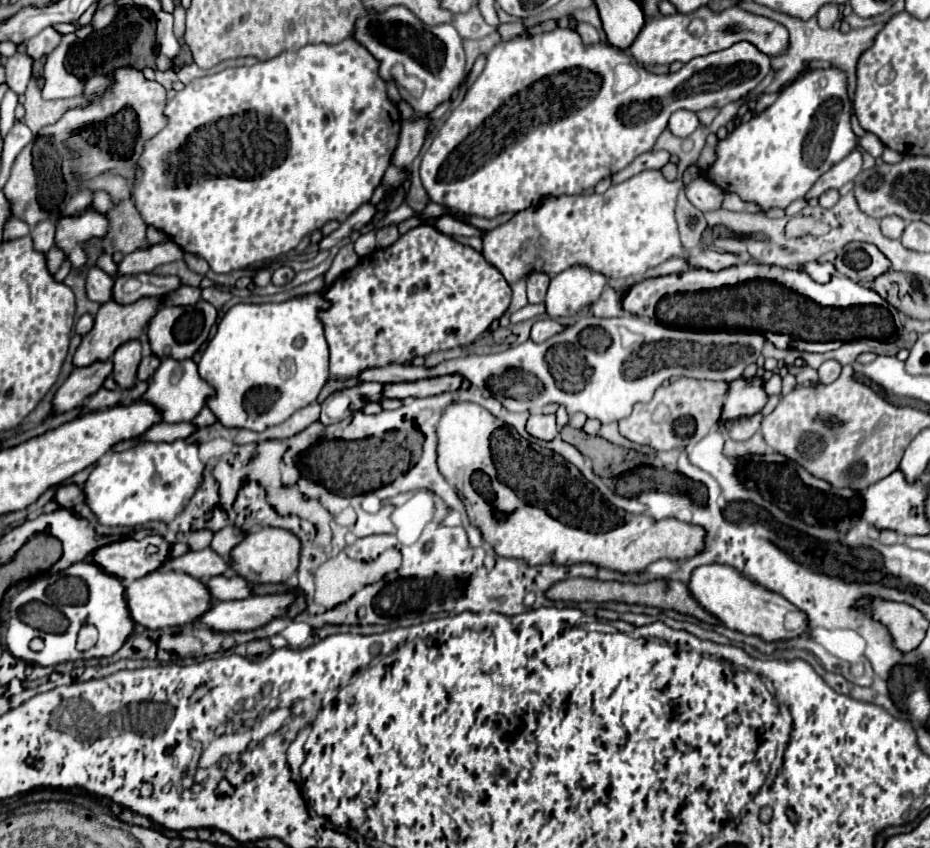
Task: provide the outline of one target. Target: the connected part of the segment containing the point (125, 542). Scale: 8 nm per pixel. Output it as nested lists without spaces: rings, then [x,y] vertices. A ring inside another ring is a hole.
[[[146,535],[140,541],[126,537],[98,547],[92,553],[92,561],[124,585],[130,585],[130,581],[162,567],[168,559],[168,549],[170,545],[160,535]]]

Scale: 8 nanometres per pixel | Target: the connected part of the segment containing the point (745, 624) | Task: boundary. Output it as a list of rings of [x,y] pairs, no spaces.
[[[710,563],[696,567],[688,581],[690,595],[704,607],[710,615],[714,615],[728,629],[736,629],[746,635],[758,635],[764,641],[780,641],[798,637],[808,627],[806,615],[798,611],[792,603],[788,603],[782,595],[772,593],[768,589],[756,589],[752,581],[744,581],[736,569],[720,563]]]

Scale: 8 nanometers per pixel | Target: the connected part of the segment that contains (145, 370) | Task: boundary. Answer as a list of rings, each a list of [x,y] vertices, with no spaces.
[[[144,345],[144,353],[142,353],[142,361],[138,365],[138,373],[136,377],[140,381],[146,381],[148,377],[152,377],[152,373],[156,371],[156,365],[160,365],[158,357],[152,357],[152,351],[148,349],[148,345]]]

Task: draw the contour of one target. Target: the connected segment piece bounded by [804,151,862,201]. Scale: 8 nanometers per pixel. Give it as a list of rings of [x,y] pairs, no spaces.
[[[852,151],[844,161],[836,163],[830,171],[826,171],[814,185],[812,189],[806,193],[806,201],[818,199],[818,195],[822,195],[828,189],[840,189],[844,183],[852,181],[862,169],[862,155],[858,151]]]

